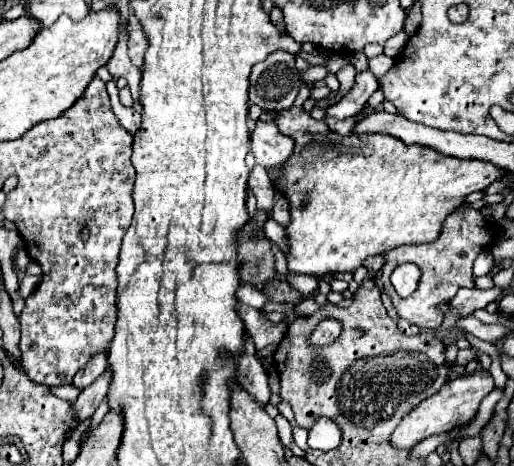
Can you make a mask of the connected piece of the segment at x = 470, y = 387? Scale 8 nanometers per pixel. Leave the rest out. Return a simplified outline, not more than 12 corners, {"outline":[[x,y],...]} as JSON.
{"outline":[[488,370],[460,376],[408,412],[390,436],[410,450],[476,416]]}

